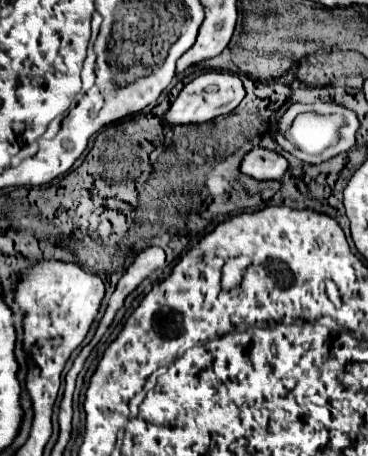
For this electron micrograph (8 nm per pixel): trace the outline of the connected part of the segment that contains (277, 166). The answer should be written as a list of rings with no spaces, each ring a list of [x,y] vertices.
[[[254,147],[242,161],[242,173],[266,181],[266,179],[282,179],[288,173],[288,161],[276,151],[268,151],[262,147]]]

